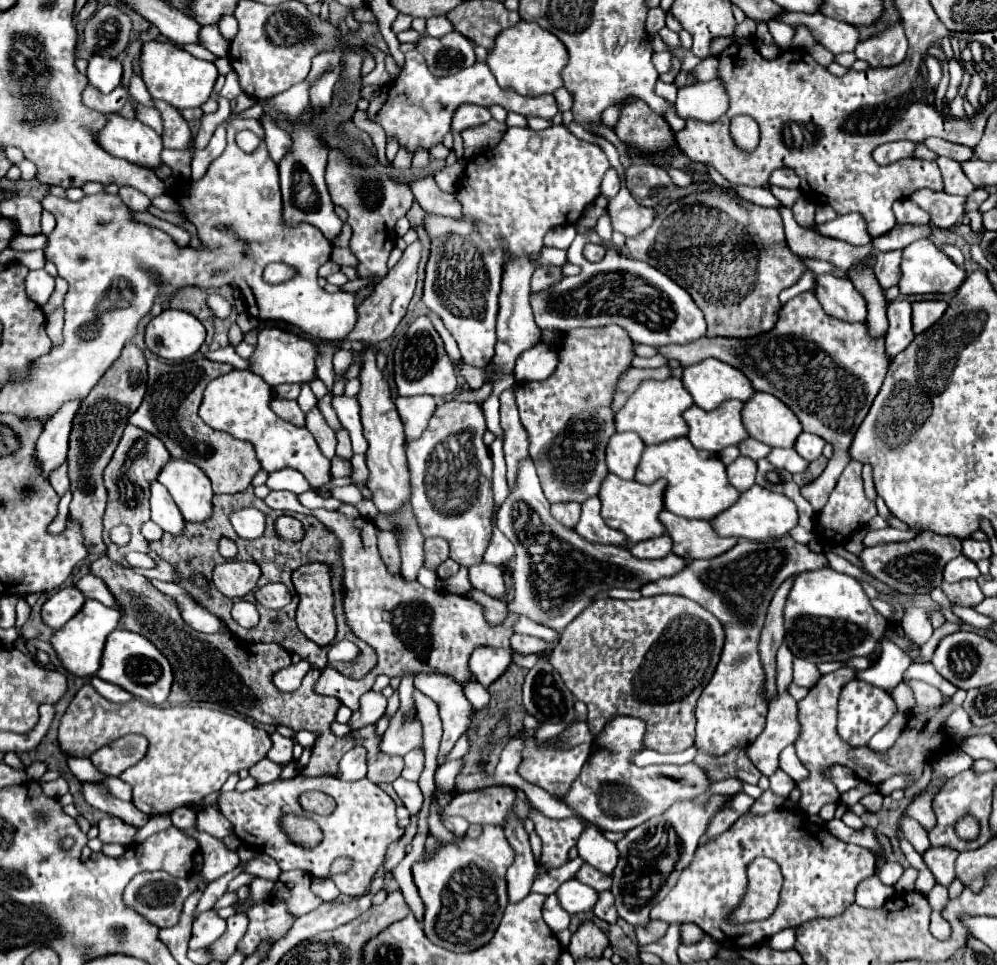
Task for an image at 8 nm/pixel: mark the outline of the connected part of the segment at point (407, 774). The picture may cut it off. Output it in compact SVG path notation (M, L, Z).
M416 747L410 753L404 755L404 769L402 769L402 777L408 781L418 781L420 773L424 767L424 747Z

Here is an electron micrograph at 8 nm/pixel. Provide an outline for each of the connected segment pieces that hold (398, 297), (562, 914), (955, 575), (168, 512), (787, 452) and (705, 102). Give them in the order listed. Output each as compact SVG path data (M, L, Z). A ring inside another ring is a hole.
M414 241L412 245L406 247L402 259L396 263L396 267L390 269L386 273L386 277L378 285L374 285L372 293L364 301L360 301L356 305L358 321L356 321L354 329L348 333L348 337L344 337L342 341L362 341L362 343L368 343L368 345L376 345L376 343L388 339L394 333L394 329L398 327L398 323L406 315L408 303L410 303L412 295L414 295L416 271L418 271L420 257L422 257L422 243Z
M548 895L548 897L546 897L546 903L542 905L542 915L544 915L546 925L548 925L554 933L558 933L558 931L562 931L562 929L568 929L568 925L570 925L570 915L558 905L556 895Z
M964 555L952 559L946 565L946 569L944 569L944 581L946 583L958 583L962 579L976 579L978 575L980 575L980 571L978 571L976 563L970 561L970 559L966 559Z
M158 481L150 483L150 505L152 505L152 521L160 525L168 533L182 533L184 529L184 519L182 513L178 511L174 499L170 499L170 493L166 487Z
M772 449L766 457L774 467L784 469L788 473L802 473L808 467L808 461L802 459L794 449Z
M712 79L708 83L696 83L678 89L676 111L682 119L694 117L702 121L716 121L724 115L728 107L728 97L722 89L722 83Z

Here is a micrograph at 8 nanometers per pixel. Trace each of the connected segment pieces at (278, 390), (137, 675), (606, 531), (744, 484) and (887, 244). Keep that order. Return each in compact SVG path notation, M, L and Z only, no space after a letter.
M281 384L273 388L276 397L296 400L300 394L301 384Z
M122 629L112 631L110 639L106 639L100 671L96 673L96 677L122 687L128 693L132 693L152 705L166 703L170 685L172 685L172 669L170 669L170 663L166 661L166 657L146 637L132 633L132 631L122 631Z
M592 497L586 503L582 503L582 515L580 515L580 523L576 525L578 535L582 535L582 539L590 541L590 543L608 543L608 545L616 545L616 547L630 547L626 535L622 535L622 531L610 529L604 519L600 517L600 499Z
M738 457L734 463L730 463L726 467L726 473L728 473L728 479L730 483L742 493L746 489L750 489L754 485L754 477L756 477L756 463L748 457Z
M896 225L890 233L874 239L874 249L876 251L894 251L908 247L912 241L928 237L932 231L930 225Z

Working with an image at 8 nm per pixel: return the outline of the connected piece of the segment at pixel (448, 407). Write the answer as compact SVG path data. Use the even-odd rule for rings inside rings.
M448 401L436 407L434 415L430 417L430 423L426 431L418 437L408 441L406 455L408 455L408 467L412 475L412 509L414 517L418 519L418 527L424 537L444 537L450 545L450 559L454 559L460 567L472 567L482 563L482 555L488 547L492 525L492 459L488 453L488 447L484 445L482 437L486 433L486 419L478 403L458 403ZM454 465L464 465L462 471L454 471Z

